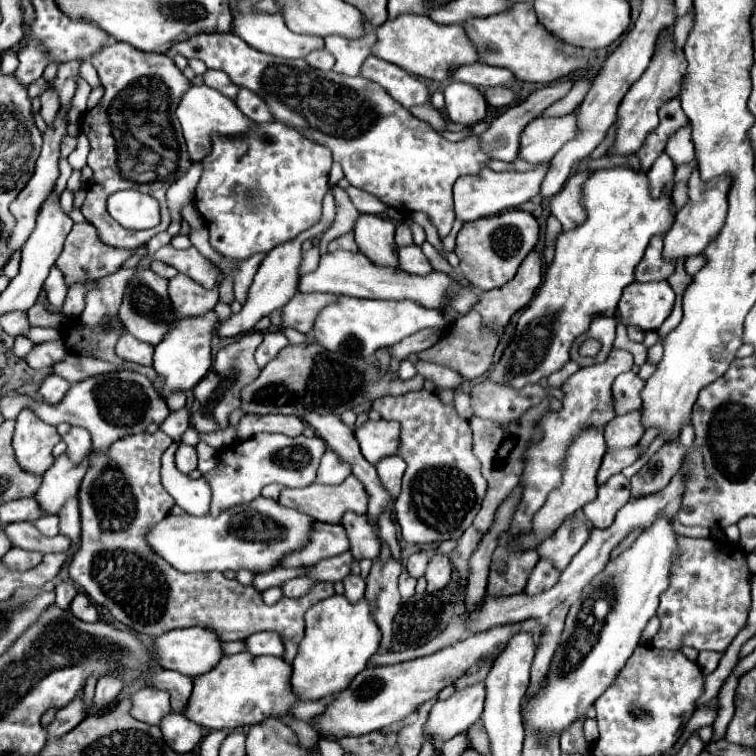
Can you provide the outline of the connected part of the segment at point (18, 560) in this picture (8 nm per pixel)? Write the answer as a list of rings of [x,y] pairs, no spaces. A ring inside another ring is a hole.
[[[10,548],[6,552],[6,556],[2,558],[2,562],[6,562],[6,566],[14,568],[14,570],[28,570],[38,566],[38,562],[42,562],[42,554],[38,552],[30,552],[30,550],[18,550],[18,548]]]

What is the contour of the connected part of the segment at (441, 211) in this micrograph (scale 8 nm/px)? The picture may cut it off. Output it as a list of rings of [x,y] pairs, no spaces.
[[[232,32],[196,34],[166,52],[170,58],[176,54],[188,60],[198,58],[210,70],[226,72],[236,86],[260,94],[270,106],[274,120],[330,148],[352,186],[370,192],[390,208],[404,206],[410,212],[422,210],[442,238],[454,224],[452,184],[460,176],[478,174],[490,162],[482,154],[482,146],[478,146],[480,136],[468,136],[460,142],[446,140],[428,122],[398,106],[382,86],[362,76],[346,78],[332,70],[314,70],[302,58],[290,60],[258,52]]]

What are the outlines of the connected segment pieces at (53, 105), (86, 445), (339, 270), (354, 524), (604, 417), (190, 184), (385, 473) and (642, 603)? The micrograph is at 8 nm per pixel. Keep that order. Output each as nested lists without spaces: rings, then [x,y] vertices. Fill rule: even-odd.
[[[52,86],[40,96],[42,100],[42,108],[40,108],[40,116],[44,118],[44,122],[50,126],[54,124],[56,120],[56,114],[58,114],[58,108],[60,108],[60,102],[58,102],[58,94],[54,94]]]
[[[72,426],[68,430],[68,434],[62,436],[62,440],[68,444],[68,454],[74,462],[80,462],[88,452],[90,452],[90,446],[92,446],[92,438],[90,438],[90,432],[84,430],[84,428],[78,428],[78,426]]]
[[[336,250],[336,252],[326,252],[320,256],[320,264],[314,272],[308,272],[300,276],[298,290],[300,292],[330,292],[330,294],[348,294],[354,298],[382,298],[382,300],[402,300],[410,298],[426,308],[438,308],[444,304],[448,288],[454,288],[456,296],[454,300],[450,298],[450,304],[454,306],[456,312],[466,314],[472,310],[472,306],[478,302],[478,296],[470,284],[460,286],[452,282],[448,274],[442,272],[430,272],[428,276],[416,276],[416,274],[406,274],[402,270],[394,268],[382,268],[372,264],[364,254],[360,252],[346,252],[346,250]]]
[[[346,512],[344,518],[342,518],[342,526],[348,532],[350,552],[352,552],[352,556],[356,560],[362,560],[362,558],[374,560],[380,554],[382,544],[378,540],[376,528],[368,520],[368,516],[354,514],[354,512]]]
[[[612,348],[610,358],[606,358],[606,362],[594,364],[594,366],[584,366],[564,382],[562,410],[548,412],[546,418],[540,420],[540,426],[544,430],[544,438],[540,442],[536,442],[534,446],[530,446],[524,454],[524,472],[522,472],[524,494],[522,494],[522,502],[512,518],[512,526],[510,526],[512,532],[528,530],[532,514],[538,508],[542,508],[548,492],[560,484],[562,460],[566,456],[566,446],[572,442],[574,434],[584,426],[604,426],[606,422],[610,422],[614,418],[610,386],[618,374],[628,372],[630,368],[632,368],[632,354],[624,348]]]
[[[192,164],[188,168],[188,172],[168,188],[166,198],[168,198],[168,208],[170,208],[170,214],[172,214],[172,220],[180,220],[178,208],[184,206],[186,202],[192,202],[194,188],[196,188],[196,184],[200,180],[200,172],[202,172],[202,166]]]
[[[386,456],[376,464],[376,470],[382,486],[392,494],[392,498],[396,498],[400,492],[400,480],[406,470],[406,462],[400,456]]]
[[[660,514],[628,550],[618,558],[610,558],[606,568],[584,586],[566,616],[566,628],[542,690],[522,706],[528,726],[546,734],[562,732],[570,722],[586,714],[588,706],[614,682],[638,646],[648,620],[656,614],[660,594],[670,584],[670,570],[678,558],[676,538],[672,520]]]

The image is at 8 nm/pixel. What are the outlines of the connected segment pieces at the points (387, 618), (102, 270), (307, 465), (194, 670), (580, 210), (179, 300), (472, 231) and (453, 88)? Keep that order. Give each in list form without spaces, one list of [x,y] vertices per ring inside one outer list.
[[[376,560],[366,578],[366,600],[374,604],[372,618],[382,632],[382,642],[378,652],[386,652],[392,644],[392,624],[400,606],[400,594],[398,594],[400,572],[402,572],[400,562]]]
[[[82,222],[82,224],[72,226],[72,230],[64,242],[64,250],[62,250],[60,258],[56,260],[56,266],[66,274],[66,284],[72,286],[86,278],[104,278],[104,276],[116,272],[122,266],[122,262],[128,260],[132,254],[140,254],[144,258],[148,254],[148,250],[146,250],[146,246],[136,248],[136,250],[116,250],[112,246],[106,246],[98,240],[96,228],[90,222]]]
[[[256,434],[240,444],[232,444],[222,452],[222,460],[226,462],[224,470],[212,470],[204,474],[212,488],[212,504],[210,514],[220,514],[236,504],[250,502],[260,496],[262,488],[268,484],[282,484],[286,488],[304,488],[310,486],[316,478],[316,470],[320,466],[320,458],[326,452],[326,444],[322,438],[306,438],[306,436],[282,436],[282,434]]]
[[[198,626],[170,630],[154,638],[152,654],[160,668],[176,670],[186,676],[200,676],[214,668],[222,658],[216,636]]]
[[[588,170],[570,176],[564,188],[552,198],[550,210],[560,220],[562,230],[574,230],[586,220],[586,208],[582,206],[582,186],[586,182]]]
[[[220,273],[214,290],[206,290],[186,274],[176,274],[168,284],[174,310],[178,310],[180,316],[202,316],[214,310],[214,306],[218,304],[218,288],[223,278],[224,274]]]
[[[508,210],[490,218],[466,222],[456,238],[456,256],[460,258],[462,276],[480,290],[492,290],[504,286],[514,278],[524,256],[534,250],[538,242],[538,222],[530,212]]]
[[[450,82],[444,88],[444,98],[446,98],[444,110],[452,122],[470,126],[470,124],[482,122],[486,116],[488,104],[486,104],[482,92],[470,84]]]

